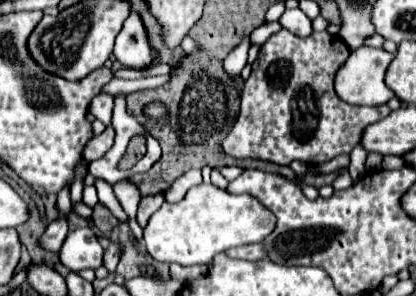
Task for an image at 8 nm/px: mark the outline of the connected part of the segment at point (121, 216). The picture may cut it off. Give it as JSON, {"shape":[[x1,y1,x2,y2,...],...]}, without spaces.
{"shape":[[97,180,97,182,95,182,95,186,97,186,99,202,101,202,103,206,107,206,107,208,111,210,111,214,113,214,117,220,121,220,121,222,127,222,127,214,123,212,123,208,121,208,119,200,115,198,115,194,113,194,111,186,109,186,107,182,101,182,101,180]]}

